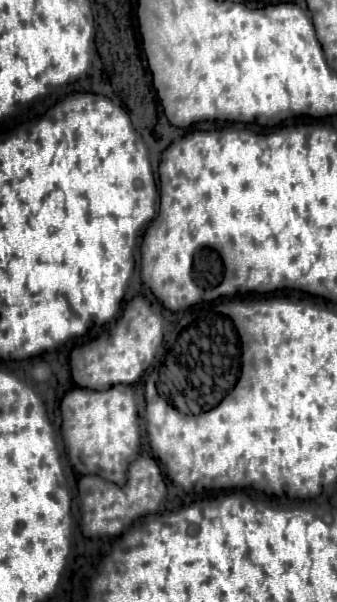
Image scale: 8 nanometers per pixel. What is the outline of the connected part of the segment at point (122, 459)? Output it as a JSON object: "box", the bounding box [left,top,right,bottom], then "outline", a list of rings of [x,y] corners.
{"box":[60,385,142,485],"outline":[[[114,385],[106,391],[74,387],[62,397],[60,409],[66,451],[76,471],[82,475],[96,473],[116,485],[124,485],[128,463],[138,455],[140,445],[138,420],[142,412],[136,410],[132,387]]]}

